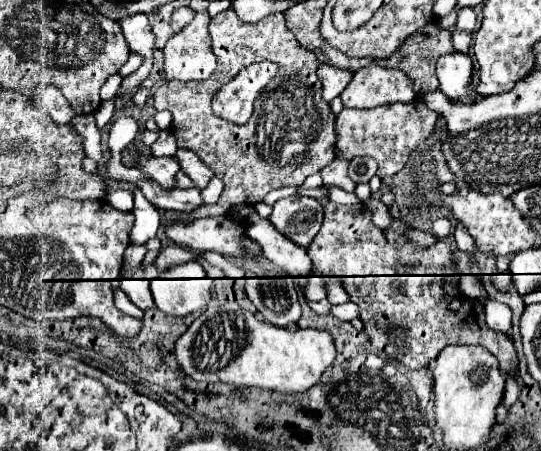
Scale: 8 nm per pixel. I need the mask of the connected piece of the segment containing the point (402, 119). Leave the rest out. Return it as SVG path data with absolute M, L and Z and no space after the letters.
M416 98L408 104L388 104L388 106L378 106L370 110L358 110L358 108L344 108L336 116L336 154L344 154L344 158L356 158L356 156L370 156L378 162L378 172L376 176L388 178L400 172L410 154L428 140L432 134L440 114L430 110L424 100Z

